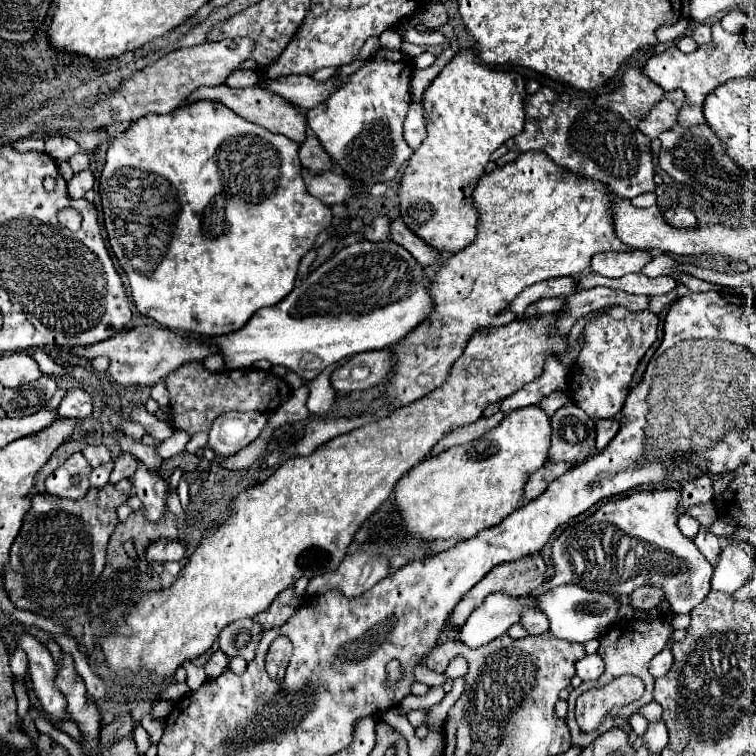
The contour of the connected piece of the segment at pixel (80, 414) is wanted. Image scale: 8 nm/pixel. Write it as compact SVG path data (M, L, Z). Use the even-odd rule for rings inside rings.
M69 389L65 399L59 405L59 415L65 419L77 419L83 425L85 433L95 433L95 417L93 403L89 393L83 389Z

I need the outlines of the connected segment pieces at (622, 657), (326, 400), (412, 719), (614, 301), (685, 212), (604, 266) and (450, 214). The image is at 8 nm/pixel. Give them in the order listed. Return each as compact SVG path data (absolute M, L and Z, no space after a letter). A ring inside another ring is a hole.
M661 615L661 617L657 617L657 619L647 619L647 621L641 621L641 619L619 619L601 639L599 639L599 649L597 649L597 653L603 657L603 661L605 661L605 671L603 671L603 675L597 679L597 681L583 681L577 689L573 689L571 691L571 695L569 695L569 715L567 715L567 725L569 725L569 731L571 731L571 739L573 739L573 745L575 747L587 747L589 743L593 743L593 739L598 737L603 733L603 731L609 731L611 727L615 727L614 717L616 715L625 715L625 717L629 717L633 711L637 711L637 709L641 709L641 705L645 705L645 703L649 703L649 701L653 701L653 685L655 685L655 677L649 673L649 661L667 645L667 639L671 637L671 633L673 633L673 629L671 629L671 615ZM627 673L631 673L631 675L635 675L635 677L641 677L643 679L643 683L645 683L645 693L643 693L643 697L639 699L639 701L634 701L627 706L623 706L619 709L614 709L610 712L610 716L605 718L602 724L599 726L599 729L591 731L591 733L583 733L581 729L577 729L577 723L575 723L575 717L573 717L573 707L575 707L575 699L583 693L583 691L587 691L587 689L591 689L591 687L603 687L603 685L607 685L609 681L613 681L615 677L619 677L619 675L627 675Z
M343 359L343 361L335 363L335 365L329 365L329 367L323 369L315 379L309 381L309 385L307 385L307 387L309 387L307 409L309 409L313 415L323 417L325 411L331 407L333 397L335 397L335 391L333 391L331 383L329 383L329 377L331 377L331 371L335 371L335 367L341 365L341 363L345 363L345 361L347 361L347 359Z
M463 677L455 679L453 691L451 691L449 695L445 695L445 699L443 699L439 705L431 707L431 709L411 711L411 713L407 715L409 723L411 723L415 729L417 729L421 723L427 723L429 729L431 729L431 727L441 727L443 721L445 721L445 717L447 717L447 711L449 711L449 709L453 707L453 703L461 697L461 691L463 691L463 689L465 689L465 679L463 679Z
M607 287L581 289L577 291L577 295L567 297L567 303L561 311L557 325L553 325L551 335L567 335L569 329L575 325L575 321L579 321L583 315L597 311L597 309L605 309L607 305L621 305L637 313L637 311L649 309L649 297L637 297L625 291L607 289Z
M677 205L677 207L671 207L663 213L665 221L671 225L671 227L677 227L677 229L691 229L697 225L697 219L693 215L693 211Z
M643 249L621 251L621 253L597 253L591 259L591 269L603 277L623 277L627 273L641 271L653 255Z
M471 49L459 51L451 63L431 81L431 85L423 93L423 115L427 137L413 151L407 161L407 169L399 181L399 209L405 225L425 243L429 243L437 251L457 253L465 249L477 235L477 209L473 205L473 189L479 177L485 173L485 165L489 163L491 153L501 147L507 139L519 135L525 123L525 81L519 73L505 73L483 67L475 61L475 53Z

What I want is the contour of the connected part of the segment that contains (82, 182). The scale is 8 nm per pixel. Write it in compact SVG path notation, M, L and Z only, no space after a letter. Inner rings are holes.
M89 169L75 173L73 179L69 181L69 195L73 199L81 199L91 187L93 187L93 173Z

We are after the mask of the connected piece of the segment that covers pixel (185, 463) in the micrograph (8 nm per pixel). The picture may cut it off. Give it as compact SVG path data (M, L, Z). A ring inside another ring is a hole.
M181 451L175 457L171 457L171 459L165 461L165 475L169 477L175 467L181 467L183 471L189 471L191 473L191 471L197 469L197 465L199 465L199 457L197 455L191 455L187 451Z

